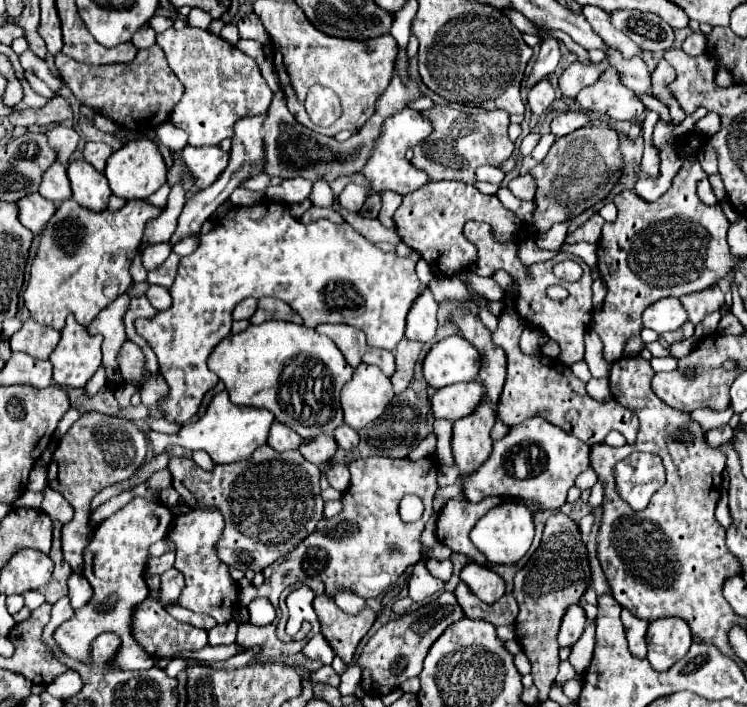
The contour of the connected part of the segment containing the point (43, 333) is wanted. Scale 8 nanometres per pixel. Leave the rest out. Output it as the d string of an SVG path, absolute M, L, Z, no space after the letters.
M27 319L23 327L11 337L11 349L35 355L37 359L49 359L51 351L59 343L59 331Z

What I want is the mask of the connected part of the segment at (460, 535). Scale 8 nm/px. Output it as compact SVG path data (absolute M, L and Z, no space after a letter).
M489 496L478 503L465 501L465 505L445 505L437 517L437 539L451 551L465 553L473 557L475 563L485 567L487 559L469 541L469 531L487 511L501 502L501 497Z

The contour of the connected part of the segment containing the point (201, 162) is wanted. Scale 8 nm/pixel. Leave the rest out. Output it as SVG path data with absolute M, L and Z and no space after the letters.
M187 145L179 153L179 161L185 171L191 175L193 185L203 191L223 173L229 161L229 153L223 153L221 147L191 147Z

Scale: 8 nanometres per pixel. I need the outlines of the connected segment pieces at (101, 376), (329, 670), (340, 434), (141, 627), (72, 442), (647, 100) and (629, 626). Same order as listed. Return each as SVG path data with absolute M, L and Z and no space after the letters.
M99 367L95 373L93 373L93 377L87 381L87 385L85 385L85 391L89 393L89 395L93 395L93 393L97 393L103 385L105 385L105 381L107 381L107 375L105 375L105 367Z
M327 665L327 667L321 667L319 671L313 671L311 673L311 681L313 683L331 683L333 687L339 687L339 683L341 683L341 677L333 671L333 667L331 665Z
M339 425L339 427L335 429L335 441L337 441L337 445L339 445L341 449L349 451L349 449L353 449L353 447L359 443L359 433L357 433L355 429L347 427L347 425Z
M151 595L143 603L139 603L139 607L135 607L133 619L131 619L131 635L153 659L163 659L163 657L175 659L175 655L179 651L199 651L199 649L207 647L207 631L205 629L197 629L193 625L173 619L161 607L161 603L157 603Z
M99 411L83 413L73 427L61 437L55 449L55 461L47 467L47 479L55 479L55 491L59 491L75 509L71 523L63 525L63 557L75 573L83 569L83 551L91 541L89 527L89 503L105 487L129 479L145 461L147 441L143 433L131 423L117 417L109 417Z
M637 93L636 94L639 99L641 99L641 102L645 105L646 110L654 110L658 113L660 113L660 118L669 121L669 110L667 107L663 106L663 104L658 101L655 98L652 98L649 95L645 95L645 93Z
M623 609L621 611L621 621L623 621L623 627L625 627L625 633L627 633L627 641L629 641L629 651L643 659L645 653L647 653L647 647L645 647L645 631L647 631L647 621L635 617L631 611Z

